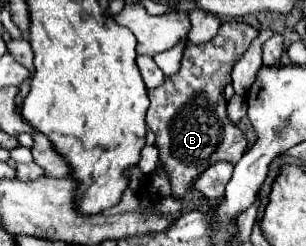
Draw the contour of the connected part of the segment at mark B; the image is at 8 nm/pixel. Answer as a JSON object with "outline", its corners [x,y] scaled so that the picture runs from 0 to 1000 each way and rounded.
{"outline":[[[729,89],[709,146],[676,179],[611,179],[592,244],[592,276],[572,309],[539,317],[520,358],[487,366],[493,431],[480,447],[480,520],[513,553],[513,593],[546,699],[572,732],[572,789],[598,797],[611,748],[637,732],[670,683],[716,650],[775,667],[794,634],[807,569],[794,537],[742,480],[729,358],[755,333],[755,285],[768,252],[801,220],[814,179],[846,130],[794,89]]]}

